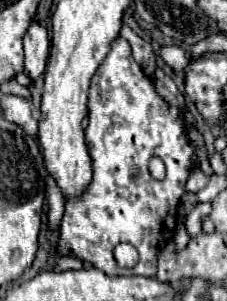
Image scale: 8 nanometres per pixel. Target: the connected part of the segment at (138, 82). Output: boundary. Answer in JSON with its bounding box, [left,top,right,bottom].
[56,37,194,277]

